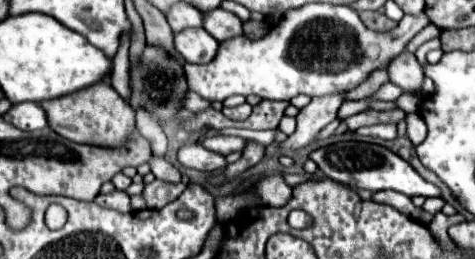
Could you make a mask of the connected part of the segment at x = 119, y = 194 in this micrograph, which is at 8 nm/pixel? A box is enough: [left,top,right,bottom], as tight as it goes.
[94,191,132,213]

